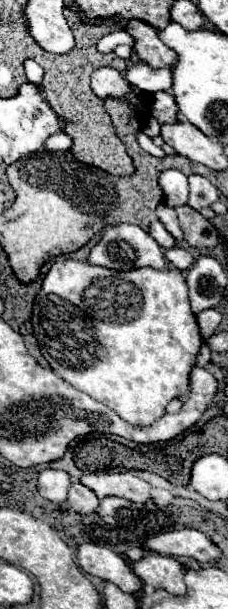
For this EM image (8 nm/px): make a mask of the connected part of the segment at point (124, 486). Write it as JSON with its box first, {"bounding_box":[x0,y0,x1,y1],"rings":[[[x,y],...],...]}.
{"bounding_box":[80,472,150,504],"rings":[[[104,472],[104,474],[88,474],[80,478],[82,484],[90,486],[98,494],[98,498],[120,496],[130,502],[144,504],[150,500],[150,484],[134,476],[132,472]]]}

